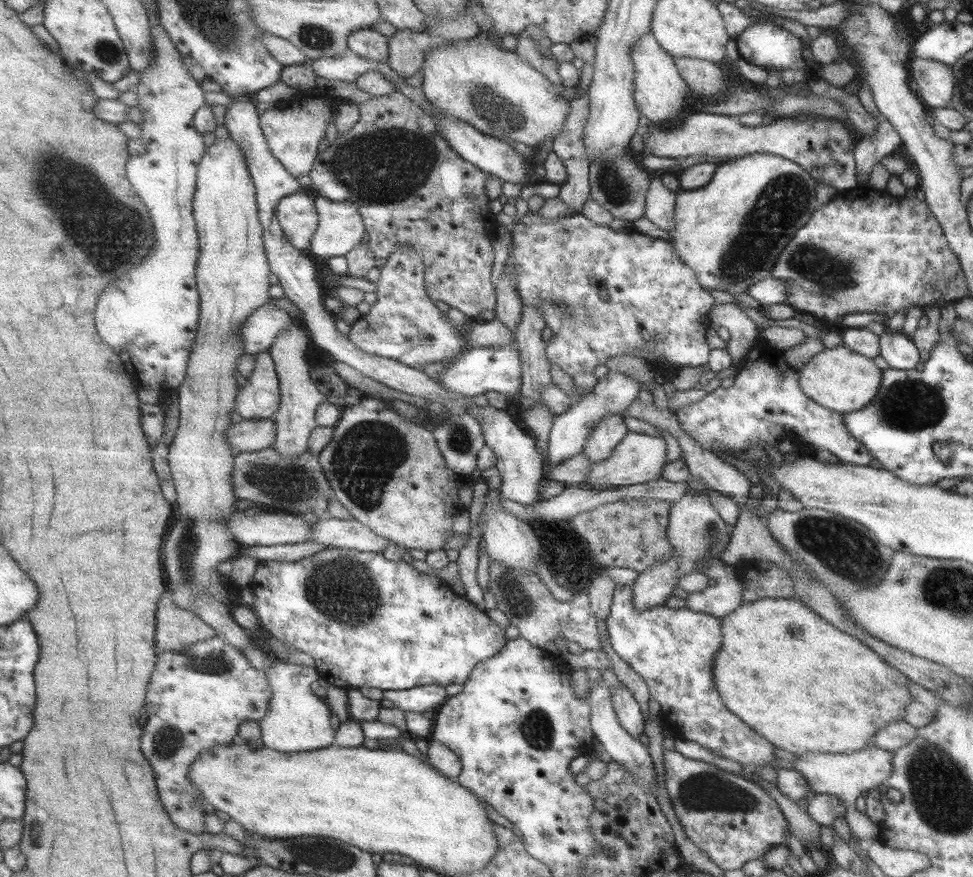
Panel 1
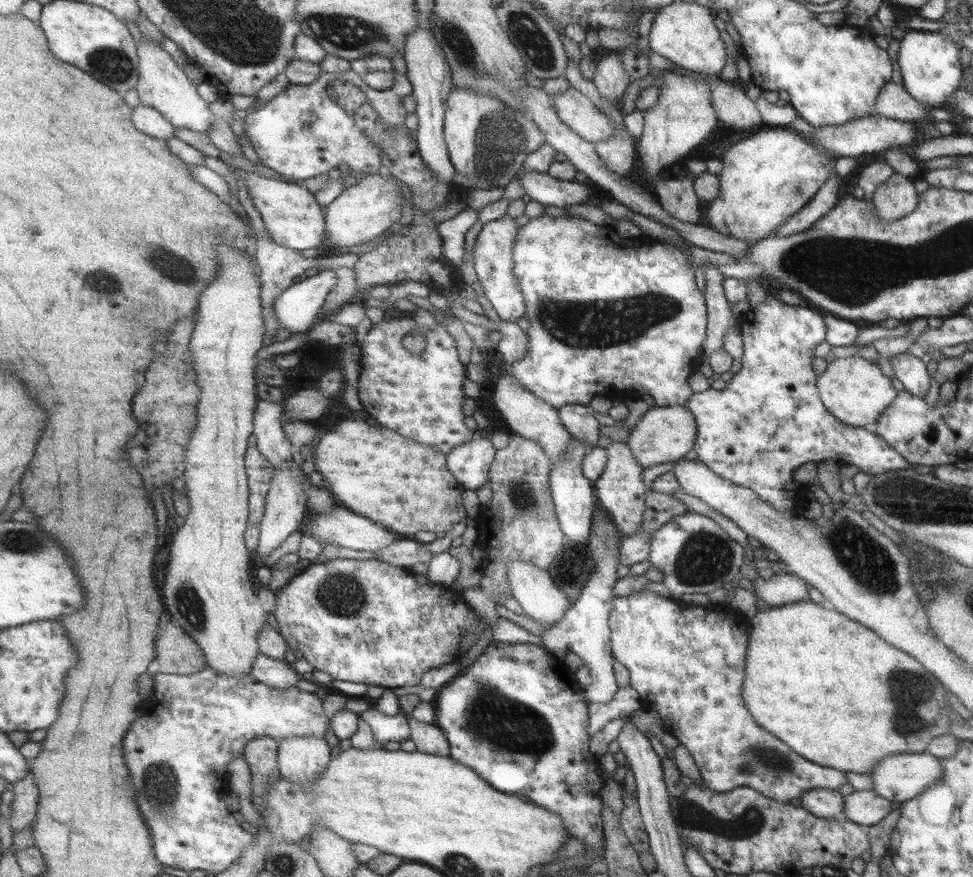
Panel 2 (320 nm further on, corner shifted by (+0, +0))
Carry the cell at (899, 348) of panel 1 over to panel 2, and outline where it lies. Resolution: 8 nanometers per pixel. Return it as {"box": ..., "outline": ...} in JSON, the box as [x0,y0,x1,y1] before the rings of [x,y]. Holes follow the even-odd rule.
{"box":[890,352,929,398],"outline":[[[904,352],[890,359],[894,377],[903,384],[904,390],[913,396],[923,398],[929,385],[929,376],[925,369],[925,359]]]}

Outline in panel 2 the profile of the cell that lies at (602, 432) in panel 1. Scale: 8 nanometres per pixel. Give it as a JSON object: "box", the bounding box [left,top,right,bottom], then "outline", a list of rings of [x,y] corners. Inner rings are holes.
{"box":[593,441,646,536],"outline":[[[611,441],[604,449],[607,453],[607,462],[599,478],[593,482],[594,496],[603,509],[611,514],[615,527],[621,532],[621,536],[633,535],[639,529],[641,519],[643,519],[643,511],[645,511],[646,492],[641,481],[643,468],[625,443]]]}

